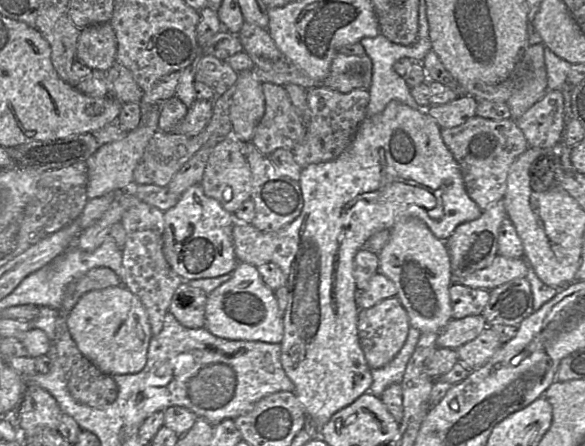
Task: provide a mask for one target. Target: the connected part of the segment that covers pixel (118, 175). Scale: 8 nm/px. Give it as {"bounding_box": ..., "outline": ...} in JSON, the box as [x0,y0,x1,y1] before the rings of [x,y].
{"bounding_box":[85,105,161,200],"outline":[[[144,105],[141,108],[142,116],[138,127],[129,131],[124,138],[104,144],[85,162],[88,174],[86,194],[89,200],[108,193],[123,193],[126,189],[136,185],[133,172],[149,140],[158,130],[161,105]]]}

